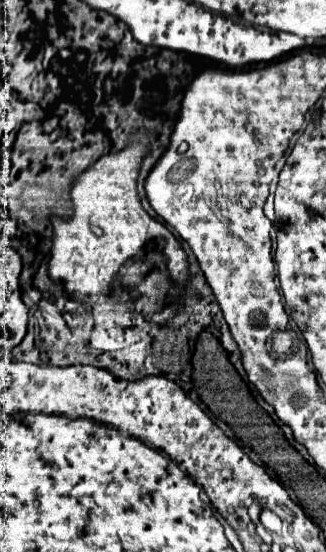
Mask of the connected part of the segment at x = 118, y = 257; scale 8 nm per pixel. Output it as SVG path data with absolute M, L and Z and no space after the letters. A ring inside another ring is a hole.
M134 133L126 149L100 157L94 167L82 173L70 191L74 215L70 219L52 219L54 243L50 277L62 281L64 289L72 295L78 295L80 299L90 299L100 291L108 291L122 263L134 255L144 253L148 243L162 247L162 253L168 261L168 271L174 281L182 283L188 277L188 261L180 243L160 221L142 209L136 193L140 163L146 155L146 147L140 139L146 137L146 133ZM96 227L102 231L100 235L96 235Z

